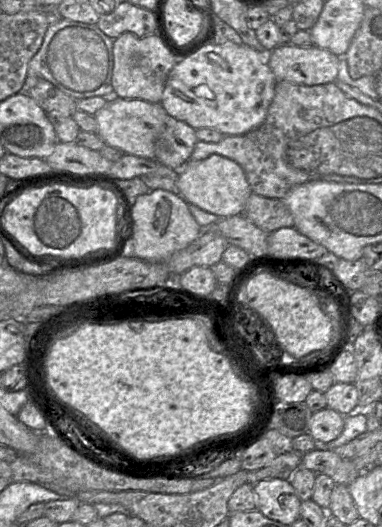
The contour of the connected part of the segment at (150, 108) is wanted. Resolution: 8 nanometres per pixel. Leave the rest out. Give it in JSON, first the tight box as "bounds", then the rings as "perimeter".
{"bounds":[94,96,167,159],"perimeter":[[[111,96],[94,117],[97,121],[97,134],[106,145],[115,147],[124,154],[154,159],[155,142],[165,128],[167,115],[161,103]]]}

